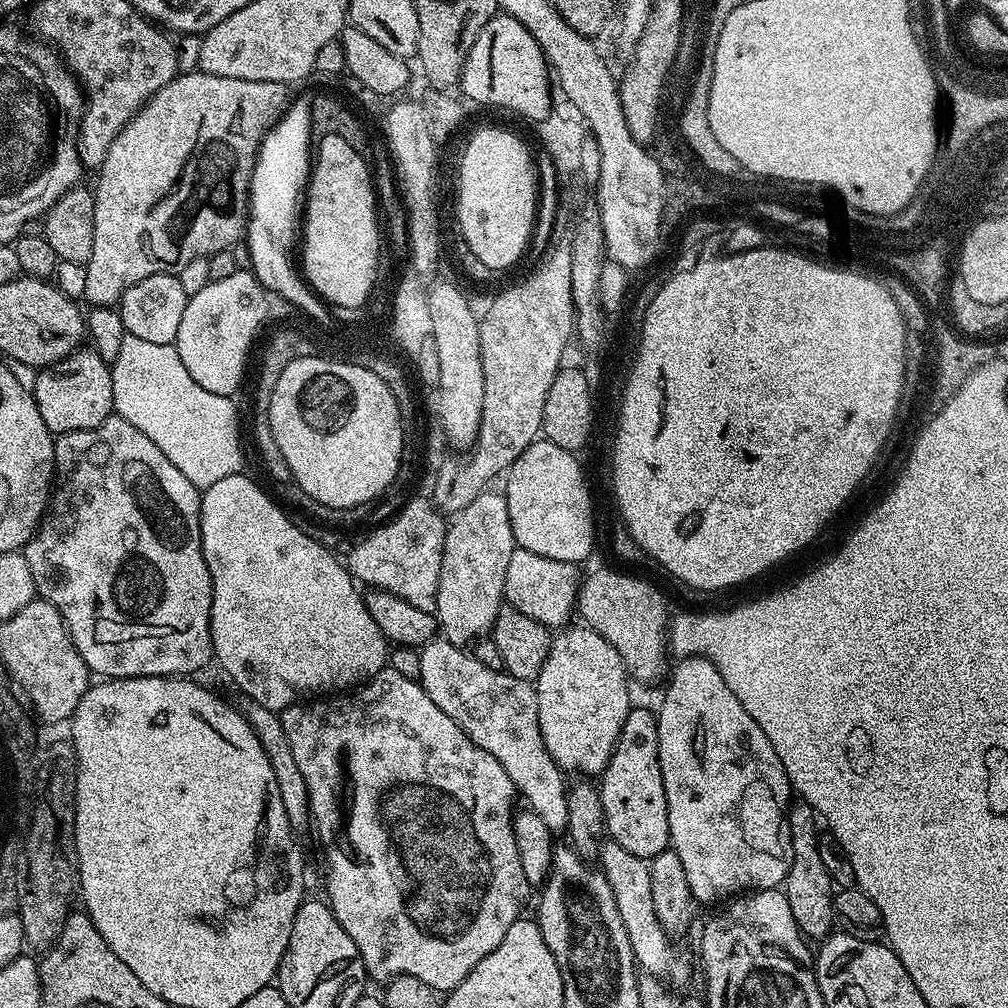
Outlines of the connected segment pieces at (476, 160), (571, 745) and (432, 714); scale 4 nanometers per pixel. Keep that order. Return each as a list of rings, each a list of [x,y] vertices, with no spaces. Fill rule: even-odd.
[[[507,127],[497,132],[484,132],[484,137],[473,135],[474,146],[462,166],[462,206],[456,209],[461,234],[467,251],[473,252],[488,270],[508,268],[516,264],[528,251],[528,239],[536,218],[538,181],[534,156]]]
[[[587,626],[572,627],[552,636],[546,662],[535,678],[538,726],[550,758],[561,770],[568,774],[585,772],[585,777],[596,778],[608,765],[622,722],[626,722],[630,677],[618,650],[602,634]]]
[[[385,666],[378,675],[359,685],[347,694],[336,694],[331,698],[316,698],[311,702],[297,702],[279,713],[282,730],[286,730],[286,738],[290,741],[290,750],[294,750],[294,762],[298,762],[298,771],[302,774],[302,782],[306,782],[308,791],[308,814],[311,827],[316,828],[316,836],[324,847],[324,860],[328,869],[322,872],[322,888],[328,891],[326,903],[331,908],[334,918],[338,918],[338,926],[350,934],[354,946],[358,946],[358,954],[362,954],[365,973],[379,982],[393,980],[396,976],[413,976],[422,978],[426,986],[430,986],[438,994],[447,994],[502,942],[506,930],[521,915],[520,859],[518,846],[514,842],[512,803],[518,800],[518,793],[510,774],[502,770],[498,758],[494,754],[486,754],[482,746],[475,744],[469,736],[450,718],[450,714],[442,714],[434,702],[430,702],[430,694],[419,682],[406,678],[398,670]]]

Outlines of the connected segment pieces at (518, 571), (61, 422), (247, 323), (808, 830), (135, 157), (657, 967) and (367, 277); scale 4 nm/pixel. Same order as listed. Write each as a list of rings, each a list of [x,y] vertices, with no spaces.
[[[515,547],[507,567],[503,599],[517,608],[526,618],[534,618],[549,630],[560,630],[577,611],[576,597],[580,595],[582,572],[570,560],[547,560],[525,548]]]
[[[84,346],[66,358],[54,362],[49,368],[35,373],[34,395],[42,422],[53,432],[90,430],[113,415],[114,386],[109,361],[103,360],[91,347]]]
[[[238,270],[227,278],[213,280],[198,294],[189,297],[186,311],[182,314],[181,325],[176,335],[176,349],[183,366],[190,376],[212,394],[233,397],[242,382],[248,350],[254,336],[268,312],[268,294],[255,275],[248,270]]]
[[[796,802],[788,809],[788,825],[792,835],[792,869],[784,879],[782,891],[790,902],[790,914],[794,914],[794,922],[805,937],[816,942],[823,941],[833,931],[836,924],[836,898],[830,874],[826,874],[826,866],[822,866],[822,858],[818,855],[816,838],[818,835],[817,814],[810,805]]]
[[[202,71],[177,74],[162,90],[158,90],[132,117],[132,121],[110,142],[110,150],[106,150],[106,158],[101,162],[94,187],[94,250],[88,259],[86,274],[86,290],[83,299],[93,308],[111,308],[119,305],[122,294],[130,290],[142,278],[150,278],[154,274],[171,272],[178,274],[186,262],[194,262],[194,258],[207,258],[215,252],[226,252],[233,244],[241,243],[250,219],[250,189],[252,171],[256,169],[256,158],[260,154],[260,145],[271,128],[280,117],[288,111],[290,103],[289,85],[282,82],[246,82],[246,78],[218,78]]]
[[[610,838],[599,845],[599,856],[598,867],[610,882],[610,890],[614,890],[614,902],[618,902],[618,914],[622,914],[622,926],[626,926],[635,963],[643,973],[656,976],[673,989],[686,987],[692,980],[692,964],[682,949],[668,941],[671,940],[669,933],[656,920],[654,902],[650,898],[649,861],[630,854],[630,850],[622,850],[622,846]]]
[[[324,140],[316,184],[312,184],[312,220],[308,224],[308,273],[316,296],[325,301],[340,300],[341,306],[360,304],[372,284],[372,260],[376,260],[376,228],[372,228],[372,196],[368,196],[364,164],[356,160],[356,152],[344,140]]]

